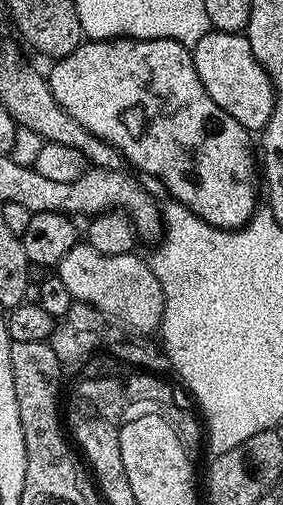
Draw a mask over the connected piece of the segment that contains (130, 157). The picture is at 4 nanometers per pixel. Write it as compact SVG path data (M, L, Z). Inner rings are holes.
M119 37L108 41L86 39L83 40L80 47L76 47L76 51L72 51L66 57L57 58L51 65L54 66L51 67L50 73L48 72L48 82L56 103L80 127L107 141L112 147L116 147L116 151L122 153L122 158L126 161L127 166L133 167L135 165L139 169L139 171L137 170L139 174L147 173L148 176L155 177L171 193L169 196L173 200L183 204L184 207L194 212L200 219L206 220L210 225L222 229L241 229L242 226L247 225L256 212L254 204L258 201L258 193L254 190L256 149L255 146L254 149L250 146L251 130L240 127L240 123L236 123L236 119L232 119L232 115L228 115L228 111L216 107L212 95L208 95L208 91L204 91L204 83L200 83L200 75L196 71L193 52L187 46L176 43L172 39L144 39L143 41L135 41L133 37Z

